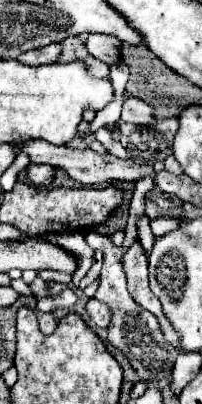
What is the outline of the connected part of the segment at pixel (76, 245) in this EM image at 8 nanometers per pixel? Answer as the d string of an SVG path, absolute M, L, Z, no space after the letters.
M66 232L66 234L58 234L58 236L46 236L50 242L54 244L60 244L62 248L66 250L72 250L76 256L80 256L80 268L74 272L74 288L78 288L80 280L84 278L84 274L88 272L90 264L92 264L92 256L94 256L94 250L84 242L84 234L78 234L78 232Z

